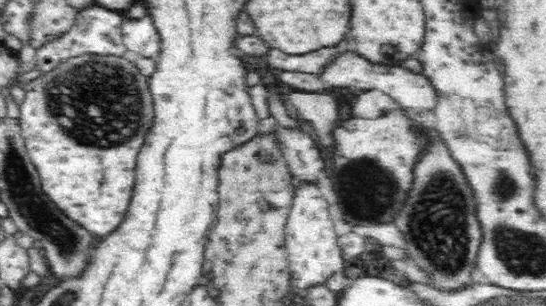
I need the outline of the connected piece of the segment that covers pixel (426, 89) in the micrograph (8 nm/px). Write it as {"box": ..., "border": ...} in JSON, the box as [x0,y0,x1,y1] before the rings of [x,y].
{"box":[318,49,438,130],"border":[[[353,49],[350,52],[342,52],[336,60],[330,60],[322,72],[318,72],[318,80],[323,86],[354,86],[360,90],[381,90],[390,95],[398,104],[401,104],[409,117],[427,130],[434,130],[437,123],[434,108],[438,103],[438,94],[430,81],[422,74],[416,74],[410,69],[399,65],[382,64],[372,62],[360,56]]]}

